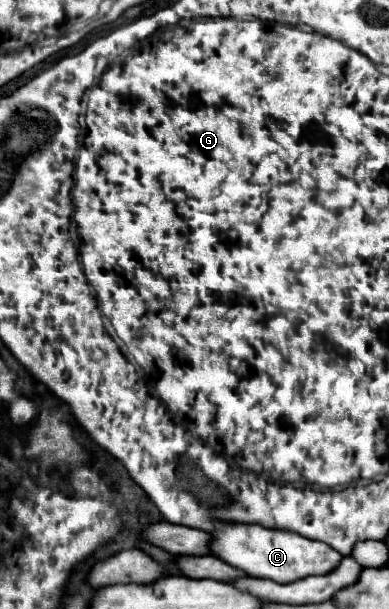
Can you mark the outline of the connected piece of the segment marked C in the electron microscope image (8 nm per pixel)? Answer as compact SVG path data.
M217 524L213 538L217 538L217 554L213 556L225 558L225 562L231 562L231 566L241 566L241 570L247 570L249 576L269 578L279 584L291 584L307 576L329 574L343 558L325 542L309 540L293 532L263 528L257 524Z

